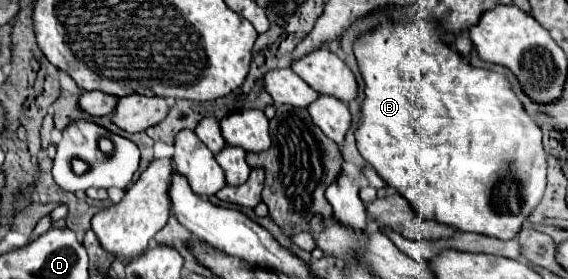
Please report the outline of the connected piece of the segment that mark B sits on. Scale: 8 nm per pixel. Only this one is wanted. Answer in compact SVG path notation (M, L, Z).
M417 16L408 22L397 22L386 20L378 24L376 28L362 32L354 40L354 56L358 62L360 76L364 80L364 100L360 104L360 124L354 132L356 136L356 146L362 154L362 158L380 174L380 178L396 188L420 214L422 220L436 220L444 222L448 226L456 226L462 232L478 232L478 234L488 234L496 236L500 240L510 240L518 234L522 222L530 216L530 212L540 204L546 188L546 154L542 148L542 130L534 122L534 118L526 112L524 104L518 100L514 94L508 78L504 74L486 70L486 68L476 68L472 66L458 50L452 50L442 38L438 25L434 21L421 20Z

